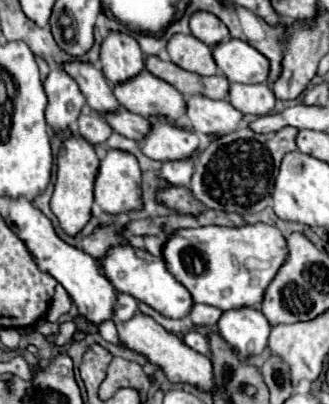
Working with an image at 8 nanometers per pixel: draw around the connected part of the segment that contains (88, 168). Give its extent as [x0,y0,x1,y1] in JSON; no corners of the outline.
[50,135,100,237]

